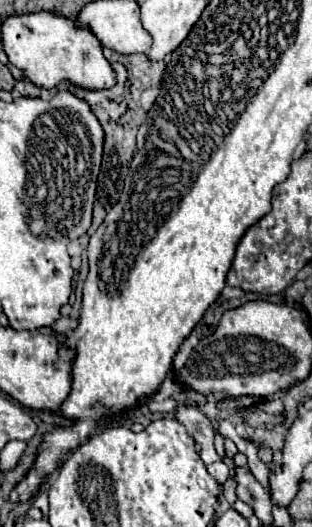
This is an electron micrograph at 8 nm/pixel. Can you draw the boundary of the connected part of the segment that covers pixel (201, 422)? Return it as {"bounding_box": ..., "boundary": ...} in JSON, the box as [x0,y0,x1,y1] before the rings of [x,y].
{"bounding_box":[175,405,235,470],"boundary":[[[179,405],[179,407],[175,409],[175,419],[181,421],[181,423],[185,425],[187,433],[195,439],[195,443],[201,445],[201,453],[199,453],[199,455],[201,455],[203,463],[209,465],[209,463],[222,461],[227,464],[230,470],[235,468],[233,459],[227,456],[222,458],[215,453],[215,447],[213,447],[213,437],[215,437],[215,433],[213,433],[211,421],[209,421],[209,419],[207,419],[199,409]]]}

